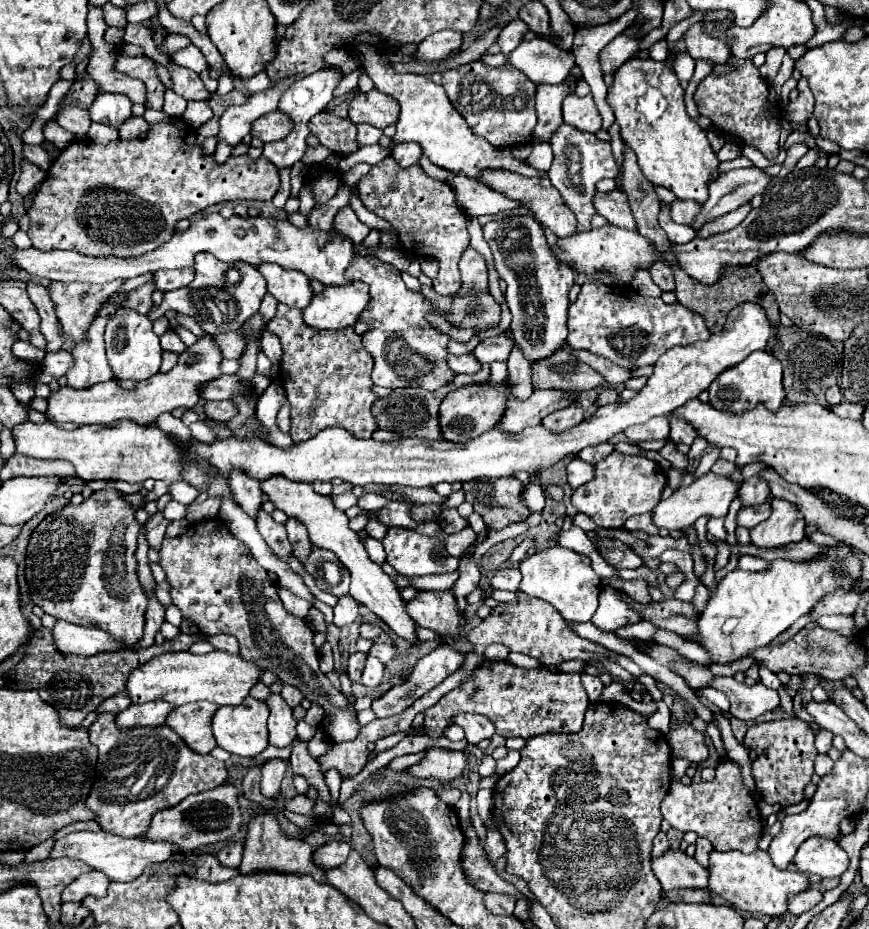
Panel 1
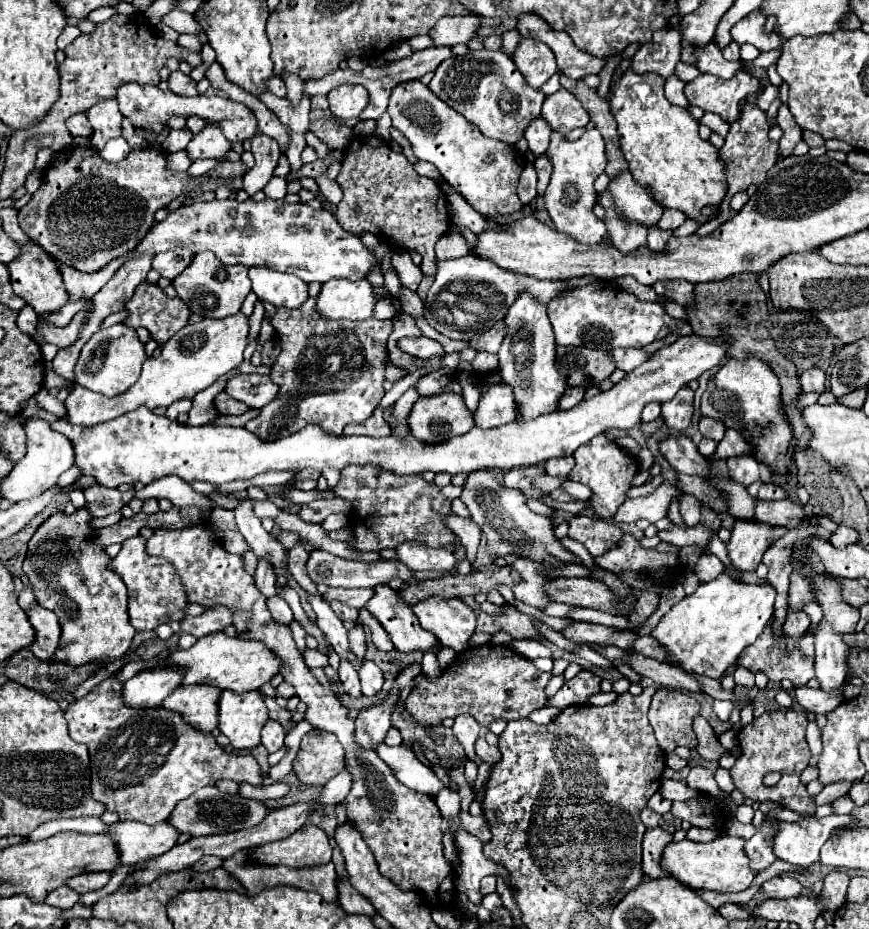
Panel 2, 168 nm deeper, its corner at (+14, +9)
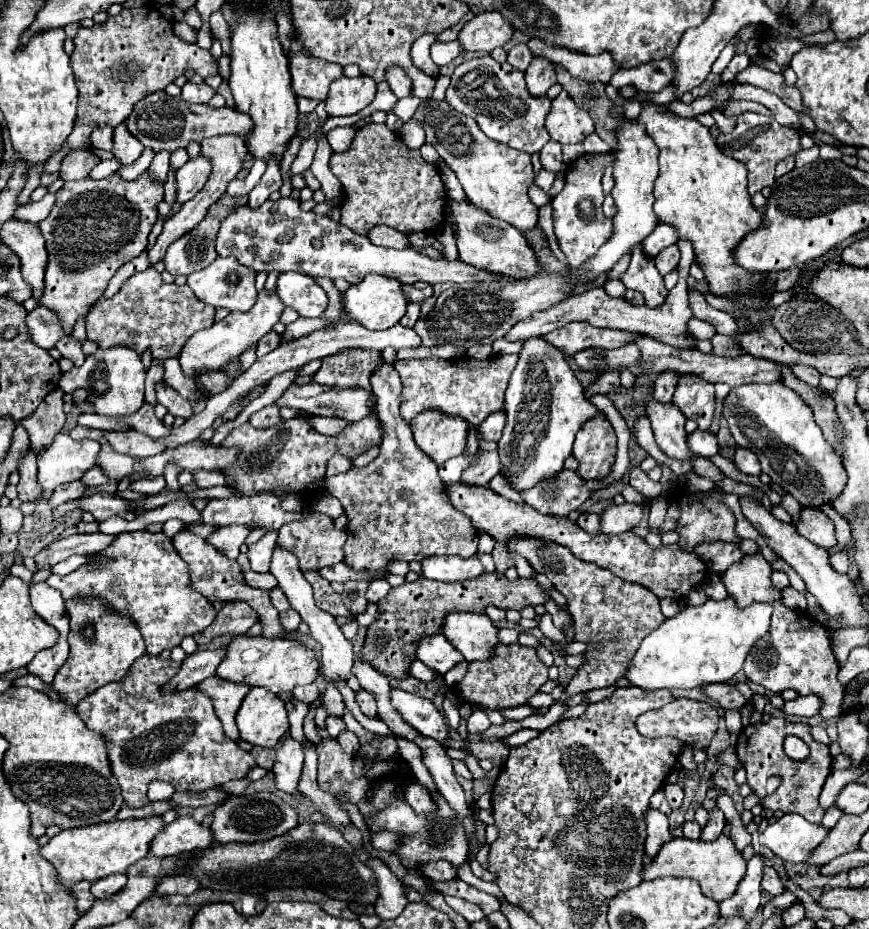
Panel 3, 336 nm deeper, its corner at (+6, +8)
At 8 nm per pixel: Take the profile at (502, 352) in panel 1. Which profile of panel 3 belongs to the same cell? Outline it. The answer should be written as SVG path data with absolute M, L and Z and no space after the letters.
M678 240L676 242L680 252L682 252L682 258L680 258L680 280L678 284L670 290L670 294L666 296L666 304L662 304L662 308L650 308L650 306L634 306L630 302L626 302L624 298L612 298L604 292L602 286L598 288L590 288L586 290L584 294L578 294L578 296L572 296L560 304L556 304L554 308L548 308L544 312L534 312L534 316L514 324L514 328L510 328L510 332L504 336L506 340L510 342L516 342L516 340L526 340L530 336L542 336L542 334L548 334L556 328L562 328L564 324L570 324L570 322L576 322L576 320L586 320L590 322L592 326L598 326L598 328L624 328L624 330L630 330L630 332L640 332L640 334L646 334L646 336L652 336L660 342L666 342L670 346L676 346L676 348L694 348L692 340L688 340L688 330L686 330L686 322L690 320L692 312L688 308L688 284L686 284L686 276L688 276L688 268L694 260L694 248L692 248L692 242L690 240Z

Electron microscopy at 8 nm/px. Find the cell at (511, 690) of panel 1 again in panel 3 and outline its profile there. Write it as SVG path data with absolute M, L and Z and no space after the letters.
M498 644L490 660L484 662L476 660L468 664L468 672L464 674L462 682L454 686L454 694L460 702L468 702L472 706L504 710L504 708L516 708L526 704L536 692L540 692L540 686L546 680L548 680L548 668L538 660L534 648L526 648L520 644L512 644L512 646Z

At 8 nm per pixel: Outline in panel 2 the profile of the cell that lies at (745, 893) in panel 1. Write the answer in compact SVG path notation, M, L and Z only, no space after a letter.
M720 835L710 843L694 843L690 839L682 839L678 843L672 841L662 851L660 867L670 877L678 879L680 883L692 889L706 889L706 891L720 891L720 893L740 893L748 889L752 879L756 877L750 871L748 857L744 853L744 839L728 837L728 835Z

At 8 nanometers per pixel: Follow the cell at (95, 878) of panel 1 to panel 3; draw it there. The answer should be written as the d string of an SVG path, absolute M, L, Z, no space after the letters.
M110 874L104 880L96 880L92 882L90 892L96 898L110 898L112 894L116 894L122 886L126 884L126 874Z

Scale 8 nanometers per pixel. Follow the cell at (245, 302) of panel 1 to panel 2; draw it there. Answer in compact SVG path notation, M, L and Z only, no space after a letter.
M212 251L196 253L190 267L182 271L182 275L178 275L172 283L178 291L178 297L190 307L190 311L206 319L224 319L228 315L238 313L246 295L250 293L248 269L242 265L226 267Z

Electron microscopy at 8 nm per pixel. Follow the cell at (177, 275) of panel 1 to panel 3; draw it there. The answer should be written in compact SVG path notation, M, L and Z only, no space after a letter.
M228 194L210 206L206 218L196 228L168 246L168 252L164 256L166 270L174 276L190 276L192 272L206 268L214 258L218 258L214 250L214 238L220 220L226 216L226 210L232 210L234 206L238 206L238 198Z

